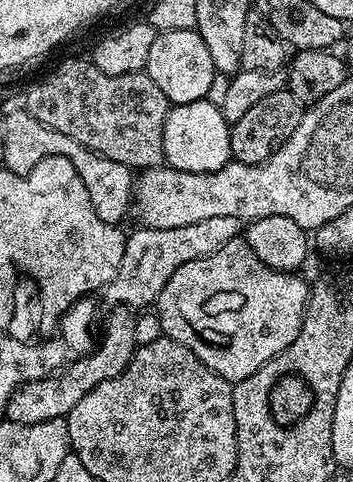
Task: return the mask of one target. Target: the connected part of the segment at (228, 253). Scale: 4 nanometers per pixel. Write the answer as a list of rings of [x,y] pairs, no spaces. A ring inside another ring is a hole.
[[[245,238],[228,241],[228,245],[216,249],[216,253],[180,265],[180,269],[168,277],[168,285],[164,285],[156,300],[156,314],[160,317],[163,336],[192,349],[200,362],[220,377],[229,379],[231,384],[238,383],[296,341],[308,298],[307,280],[300,276],[264,265]]]

